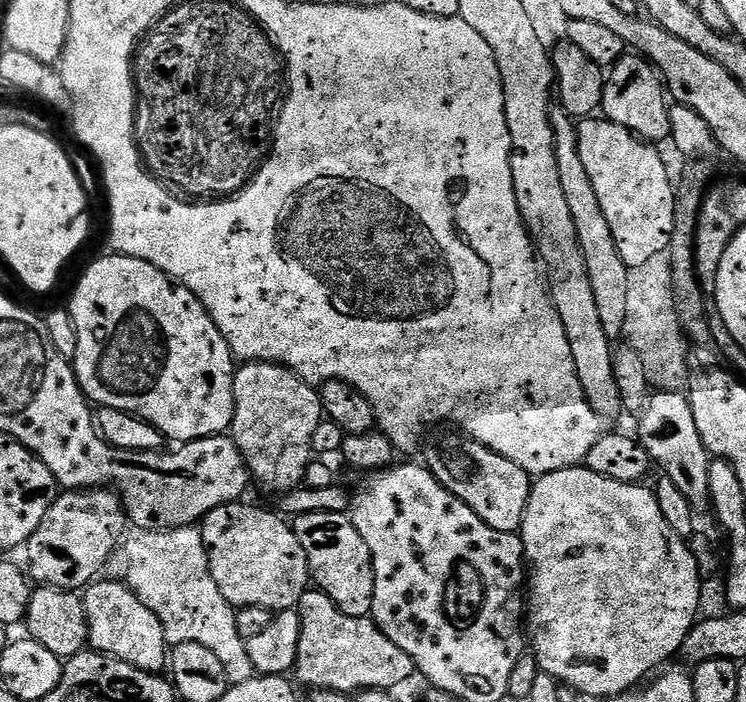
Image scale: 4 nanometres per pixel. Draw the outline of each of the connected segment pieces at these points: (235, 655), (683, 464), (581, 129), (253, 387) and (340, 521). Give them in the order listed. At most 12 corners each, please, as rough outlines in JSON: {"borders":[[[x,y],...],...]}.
{"borders":[[[199,527],[136,528],[128,587],[229,685],[257,675]],[[653,391],[635,435],[693,506],[710,453],[683,391]],[[612,120],[578,153],[627,268],[671,245],[659,147]],[[284,364],[235,369],[230,435],[251,479],[301,487],[325,419]],[[342,512],[291,521],[311,583],[371,617],[370,546]]]}

